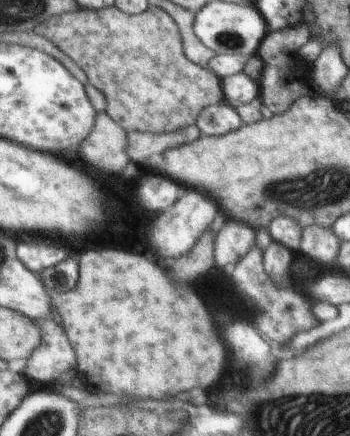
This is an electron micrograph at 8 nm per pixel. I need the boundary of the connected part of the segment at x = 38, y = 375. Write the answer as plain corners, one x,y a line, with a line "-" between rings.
51,317
45,320
34,320
42,328
42,343
31,353
22,374
28,380
52,385
56,379
73,367
78,371
78,359
72,343
66,339
62,325

